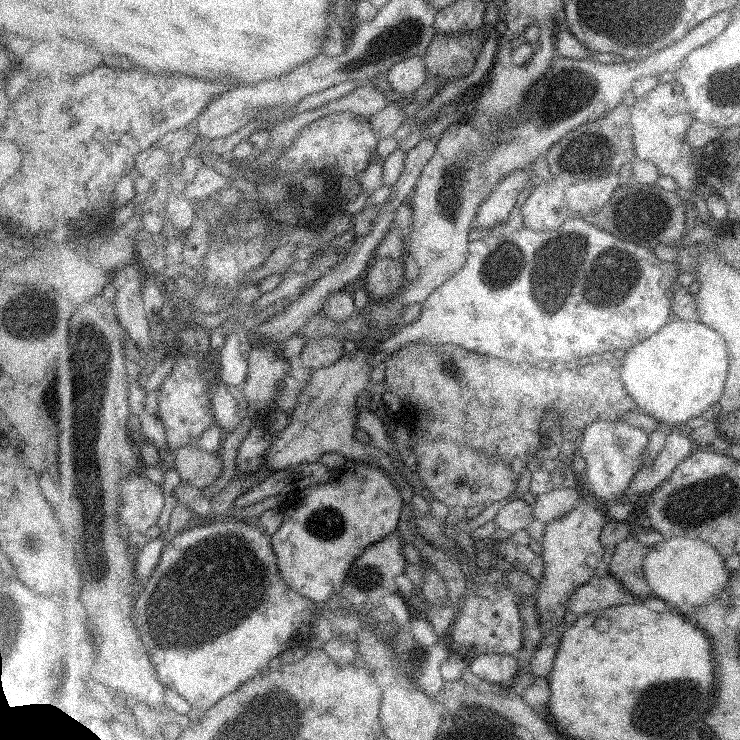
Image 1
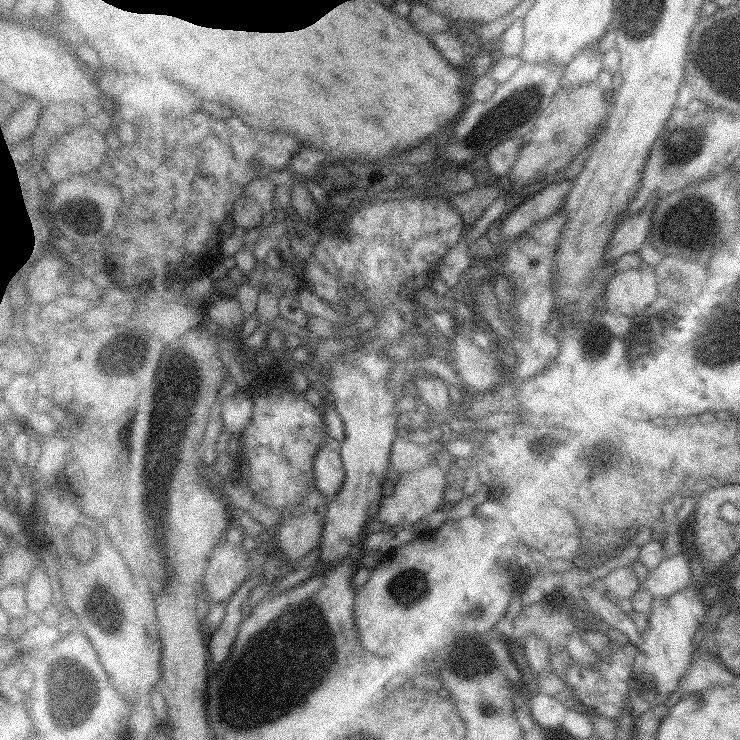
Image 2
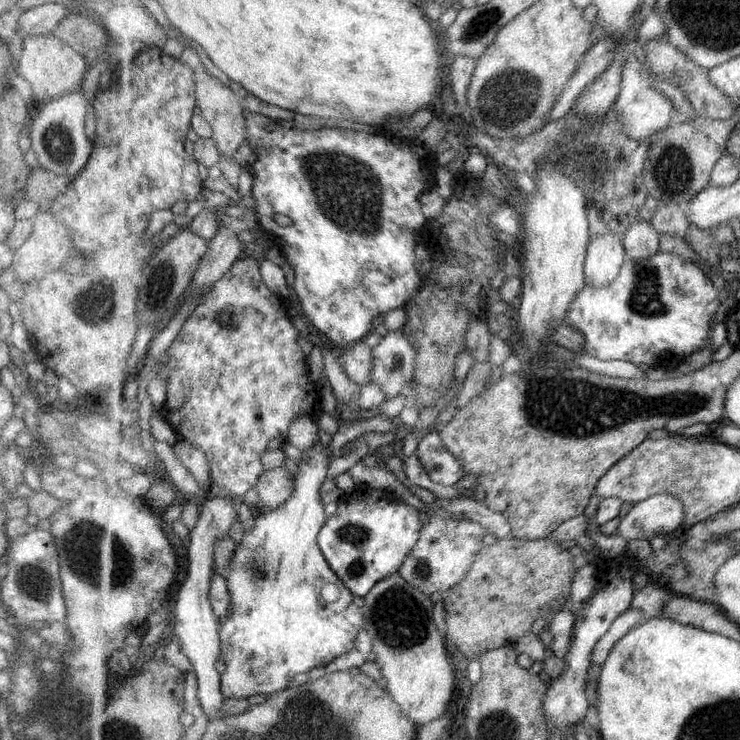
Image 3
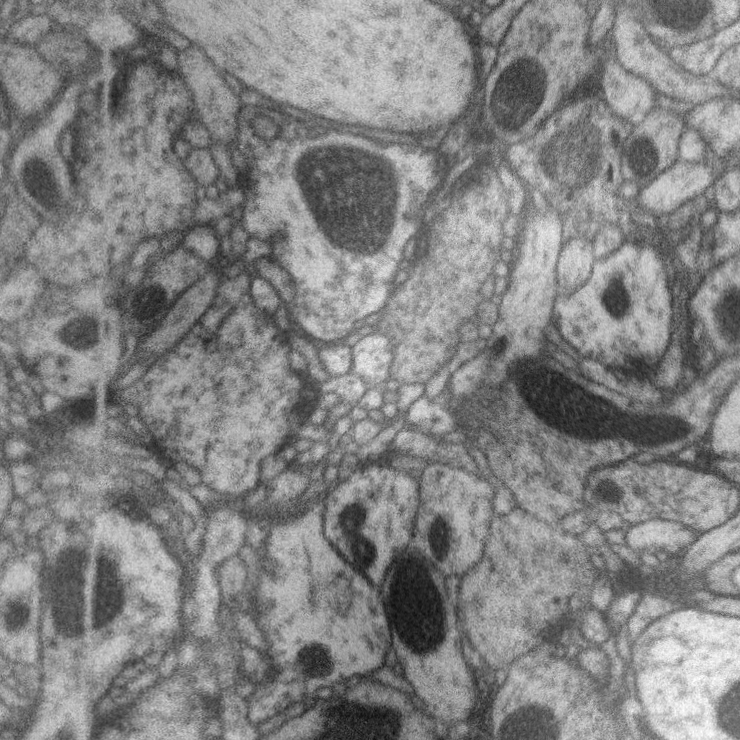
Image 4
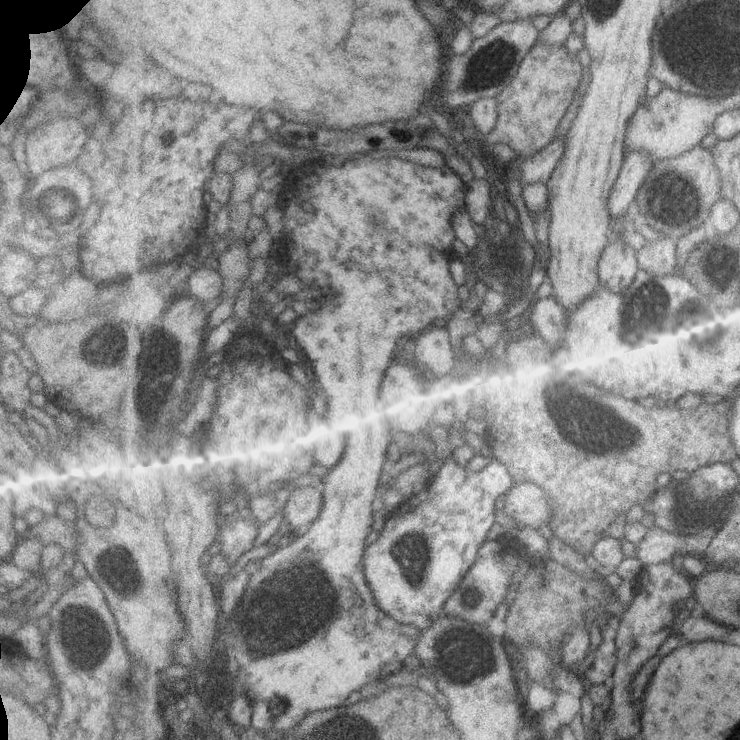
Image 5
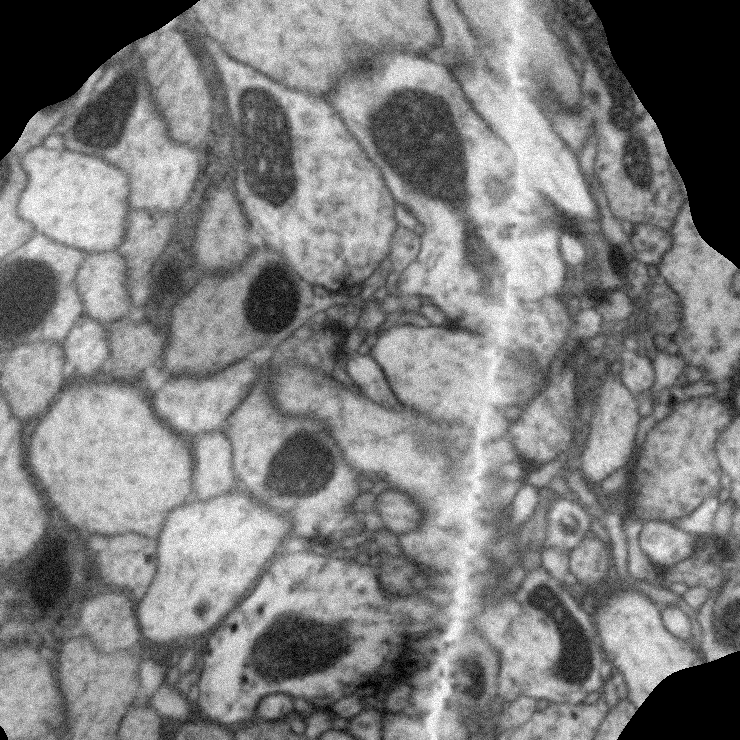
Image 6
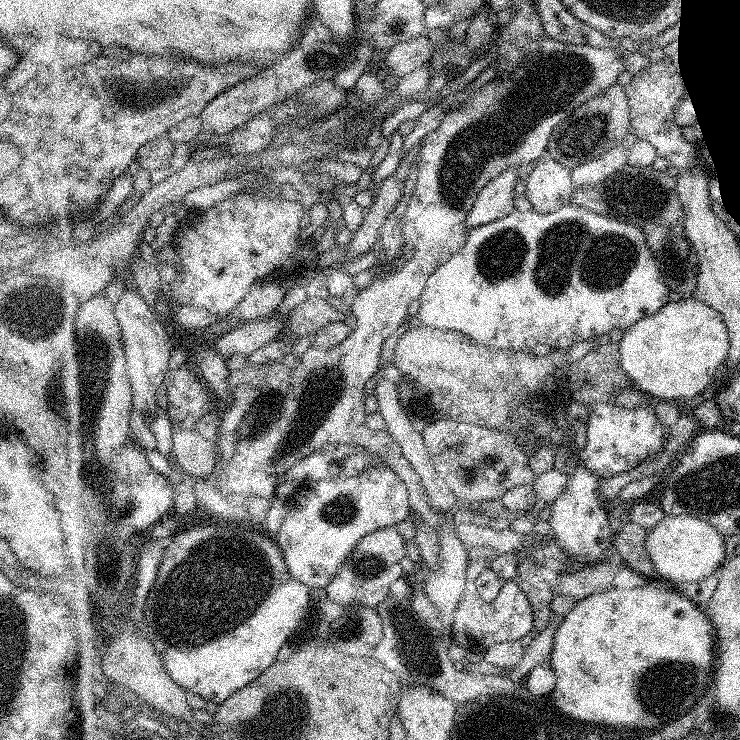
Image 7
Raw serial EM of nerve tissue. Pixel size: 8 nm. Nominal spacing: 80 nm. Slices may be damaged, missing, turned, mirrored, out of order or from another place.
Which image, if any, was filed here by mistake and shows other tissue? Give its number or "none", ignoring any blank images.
6

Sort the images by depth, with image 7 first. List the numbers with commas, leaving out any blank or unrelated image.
7, 1, 2, 5, 3, 4

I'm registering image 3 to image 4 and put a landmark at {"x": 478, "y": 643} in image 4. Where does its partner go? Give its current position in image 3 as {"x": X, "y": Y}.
{"x": 456, "y": 641}

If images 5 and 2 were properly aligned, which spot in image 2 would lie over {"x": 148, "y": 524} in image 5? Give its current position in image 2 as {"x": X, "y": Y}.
{"x": 136, "y": 560}

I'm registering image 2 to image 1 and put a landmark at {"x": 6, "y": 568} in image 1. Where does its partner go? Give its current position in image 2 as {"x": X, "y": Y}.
{"x": 79, "y": 634}

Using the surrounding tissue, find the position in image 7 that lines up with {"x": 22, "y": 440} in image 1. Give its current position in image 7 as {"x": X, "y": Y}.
{"x": 30, "y": 437}

